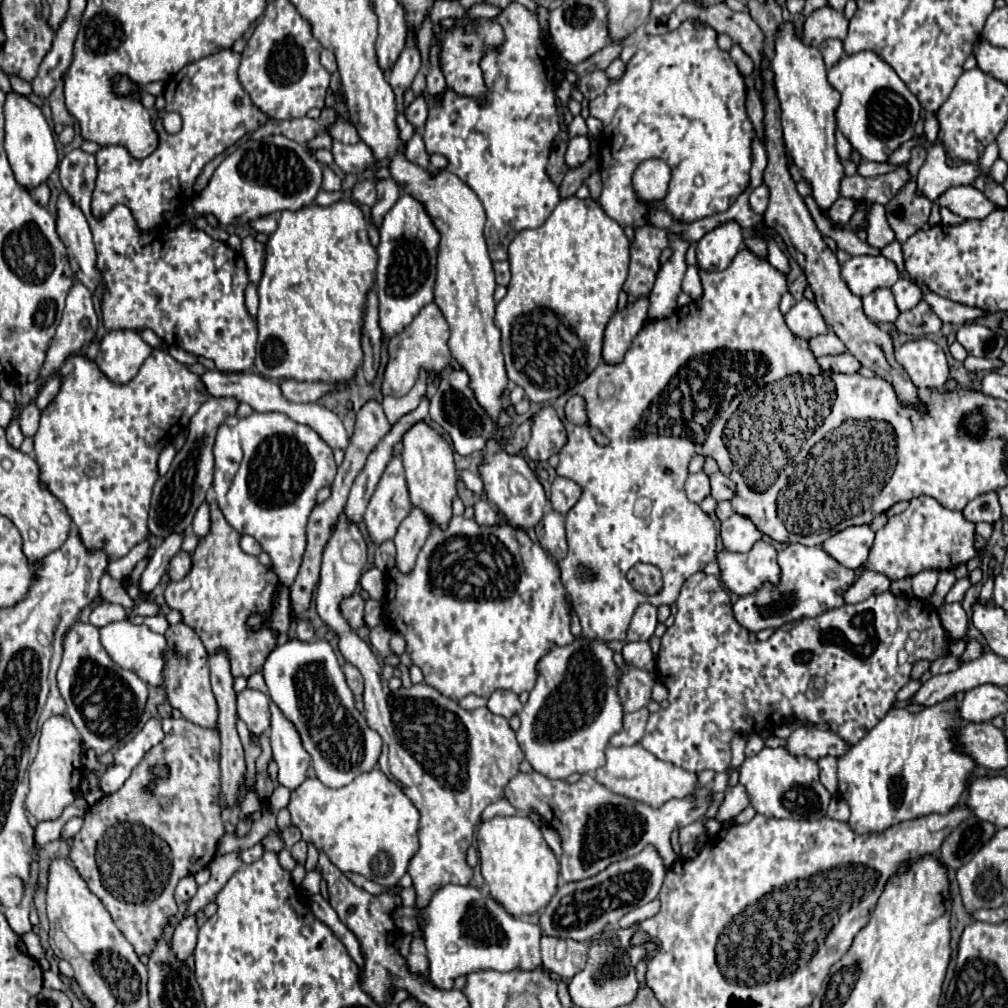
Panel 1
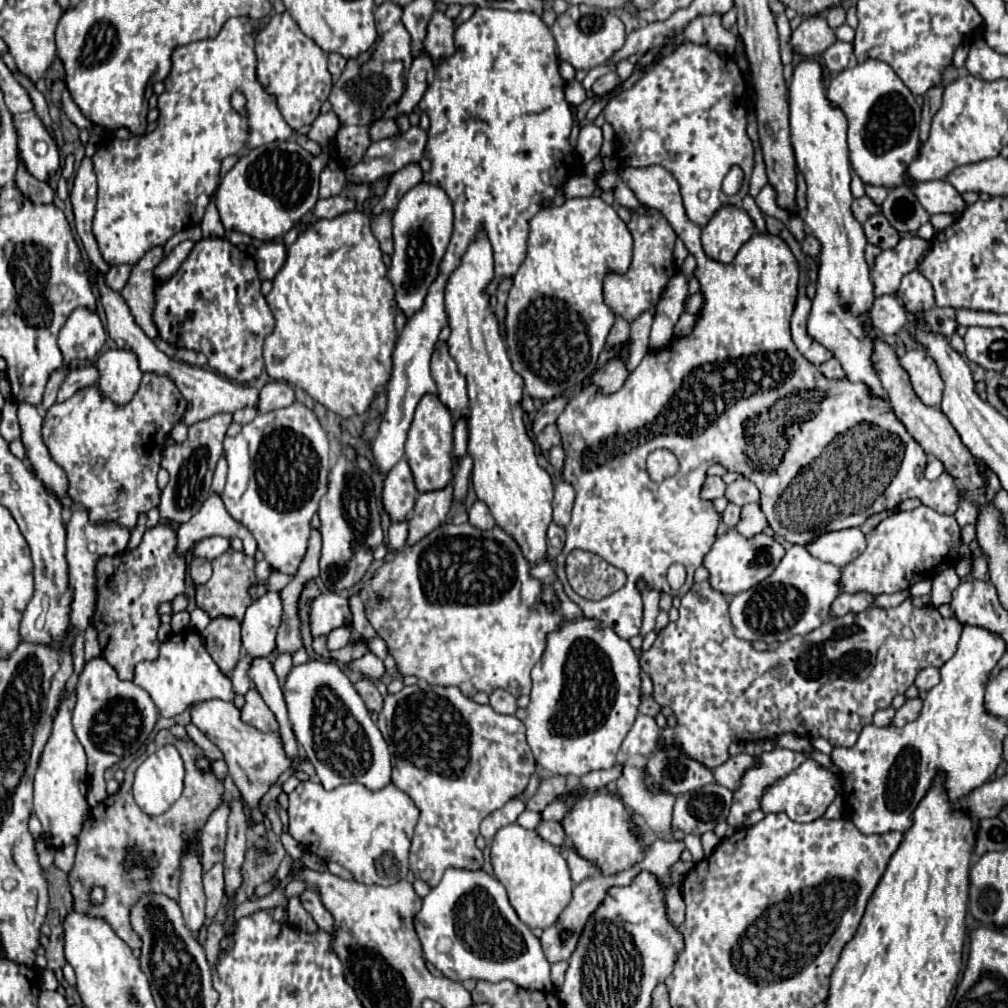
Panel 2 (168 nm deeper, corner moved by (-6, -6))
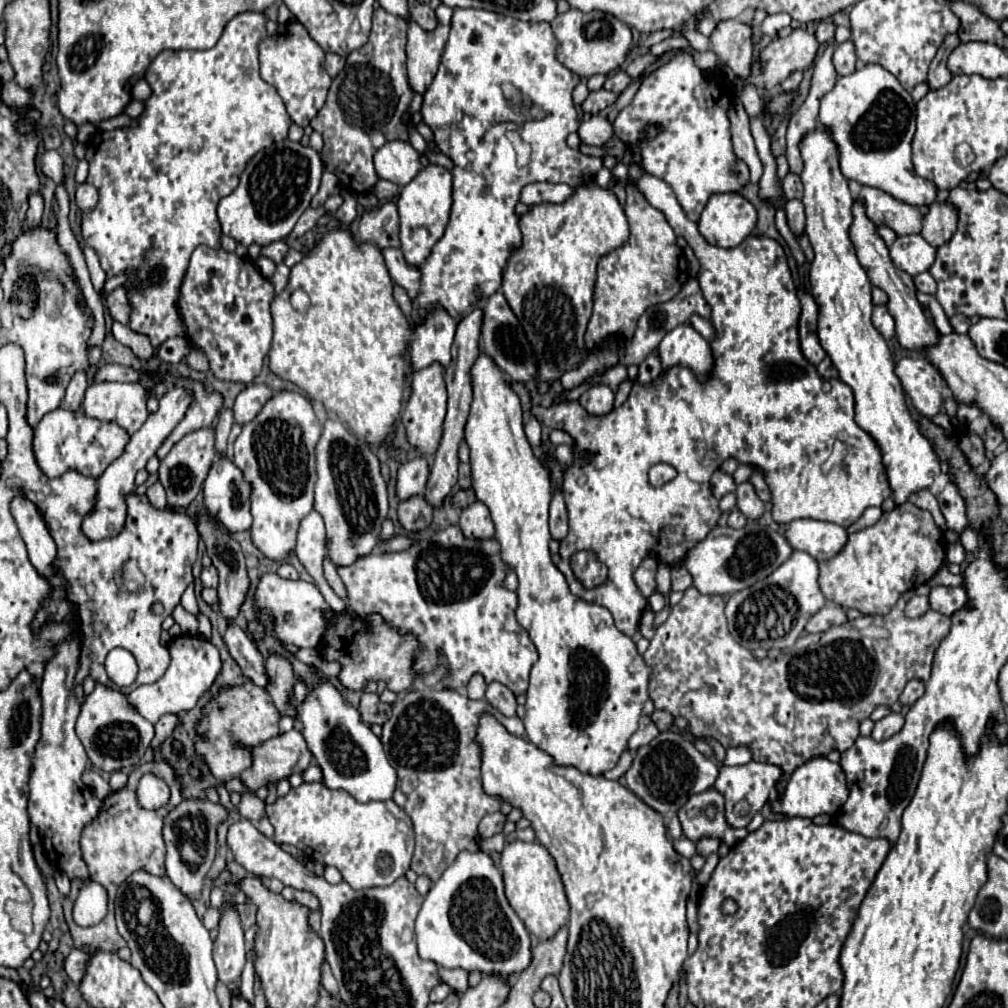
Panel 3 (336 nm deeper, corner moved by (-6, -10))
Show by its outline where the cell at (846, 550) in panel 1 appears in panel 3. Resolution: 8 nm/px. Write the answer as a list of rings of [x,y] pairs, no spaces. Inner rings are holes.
[[[792,520],[786,530],[786,540],[794,550],[804,550],[816,560],[826,560],[838,554],[846,544],[848,532],[832,522]]]

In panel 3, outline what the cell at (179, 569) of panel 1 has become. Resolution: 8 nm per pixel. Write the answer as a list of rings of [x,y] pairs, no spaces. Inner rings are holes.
[[[214,566],[204,568],[200,574],[200,580],[202,580],[204,588],[216,588],[218,586],[218,570]]]

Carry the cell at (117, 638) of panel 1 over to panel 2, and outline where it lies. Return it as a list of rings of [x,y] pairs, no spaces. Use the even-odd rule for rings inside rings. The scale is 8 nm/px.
[[[196,630],[172,634],[166,642],[160,644],[160,654],[156,660],[138,662],[134,666],[134,684],[148,690],[156,708],[160,710],[160,716],[164,718],[174,718],[192,704],[208,698],[234,700],[236,696],[230,678],[224,676],[220,668],[214,664],[214,660],[202,646],[202,638]]]

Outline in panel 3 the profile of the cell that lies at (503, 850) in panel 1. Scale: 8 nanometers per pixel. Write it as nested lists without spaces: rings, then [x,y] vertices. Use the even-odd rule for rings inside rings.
[[[512,842],[506,844],[500,858],[500,868],[504,874],[506,898],[514,912],[526,924],[526,930],[540,940],[550,940],[562,926],[568,924],[568,898],[564,894],[564,884],[556,870],[556,862],[550,852],[540,842]]]

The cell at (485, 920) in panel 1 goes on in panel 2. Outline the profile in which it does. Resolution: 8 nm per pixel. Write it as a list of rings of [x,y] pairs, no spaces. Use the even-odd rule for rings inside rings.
[[[446,870],[440,884],[436,888],[432,888],[430,894],[422,900],[422,910],[414,916],[414,928],[422,942],[424,958],[428,962],[432,962],[442,972],[442,976],[446,976],[452,982],[464,982],[468,978],[488,980],[488,982],[512,980],[514,984],[518,984],[522,988],[552,990],[550,962],[546,960],[546,956],[542,952],[540,940],[516,916],[504,886],[482,870],[478,870],[478,872]]]

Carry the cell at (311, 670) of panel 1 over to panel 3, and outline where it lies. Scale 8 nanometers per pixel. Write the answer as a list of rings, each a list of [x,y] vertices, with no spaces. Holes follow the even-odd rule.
[[[320,682],[308,696],[306,700],[298,706],[298,720],[302,722],[302,734],[306,738],[306,744],[310,748],[310,752],[314,754],[316,762],[322,768],[324,774],[324,784],[328,788],[336,788],[336,790],[344,790],[348,792],[354,800],[358,802],[368,802],[368,800],[390,800],[396,788],[396,770],[390,766],[382,742],[380,738],[370,730],[370,726],[366,722],[362,722],[360,712],[350,706],[342,694],[328,682]]]

